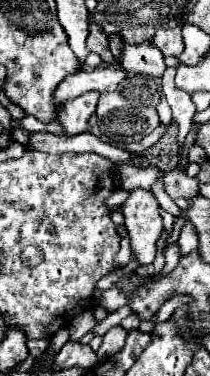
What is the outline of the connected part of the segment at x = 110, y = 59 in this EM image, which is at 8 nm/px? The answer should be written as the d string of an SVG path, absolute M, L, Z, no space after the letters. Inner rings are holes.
M94 23L90 25L90 35L88 35L86 45L88 45L88 49L90 49L92 53L98 53L104 63L116 65L116 59L114 59L114 55L110 53L110 47L108 47L108 37L106 37Z

